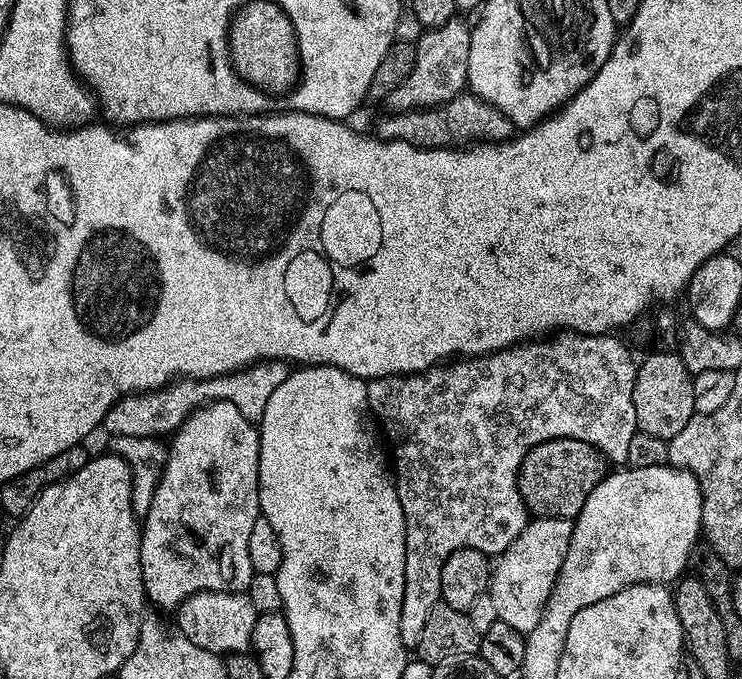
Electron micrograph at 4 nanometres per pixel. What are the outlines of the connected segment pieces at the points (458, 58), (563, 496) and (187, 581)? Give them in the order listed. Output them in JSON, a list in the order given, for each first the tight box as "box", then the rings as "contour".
[{"box":[386,18,474,112],"contour":[[[453,18],[437,28],[427,29],[423,33],[421,40],[415,41],[416,57],[414,58],[414,70],[410,70],[410,78],[402,82],[393,92],[388,95],[386,104],[389,109],[398,112],[411,112],[417,108],[436,108],[440,104],[445,104],[448,100],[453,100],[456,96],[465,91],[464,83],[468,80],[468,63],[474,60],[474,32],[468,29],[468,24],[464,18]]]},{"box":[516,438,610,520],"contour":[[[554,438],[543,440],[526,454],[516,479],[522,502],[533,517],[549,516],[572,520],[586,506],[590,490],[598,486],[610,471],[609,461],[590,442],[574,438]]]},{"box":[140,400,260,610],"contour":[[[225,400],[201,404],[182,422],[167,445],[168,457],[154,502],[142,517],[140,561],[149,605],[175,610],[195,592],[247,593],[253,570],[250,566],[250,533],[260,515],[260,434],[257,425],[247,420]]]}]

